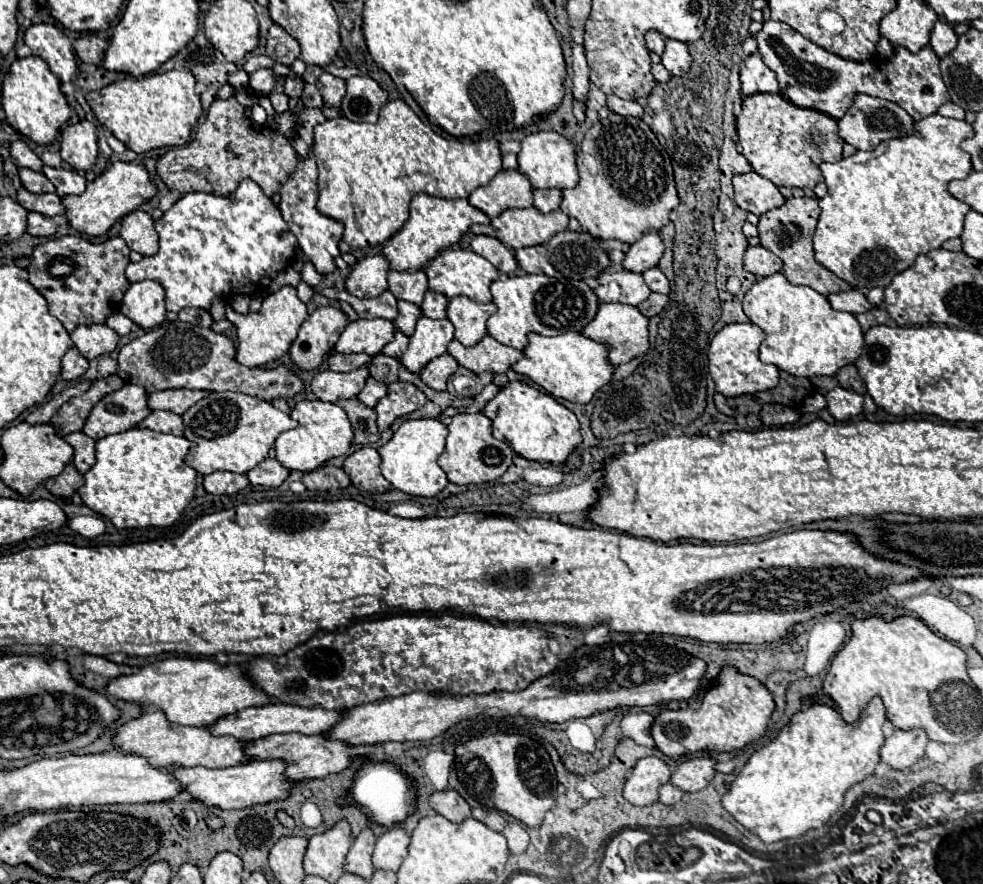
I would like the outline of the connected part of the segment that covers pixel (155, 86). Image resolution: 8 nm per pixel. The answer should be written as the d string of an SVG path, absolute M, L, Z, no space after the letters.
M189 71L151 73L139 79L121 79L109 83L99 91L87 93L97 121L105 125L125 147L135 153L147 153L159 147L185 145L191 139L191 131L203 113L201 101L195 95L195 77Z

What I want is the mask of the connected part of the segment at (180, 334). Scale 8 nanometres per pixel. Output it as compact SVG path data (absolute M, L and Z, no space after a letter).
M163 321L145 335L123 345L117 355L117 371L125 383L141 385L149 393L165 389L203 389L203 391L237 391L263 401L275 397L289 397L303 391L303 381L287 367L273 369L245 369L233 361L235 345L229 337L213 333L189 323Z

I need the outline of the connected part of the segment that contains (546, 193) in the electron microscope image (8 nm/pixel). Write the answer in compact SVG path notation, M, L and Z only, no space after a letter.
M537 189L533 191L533 207L541 213L549 213L559 209L561 191L559 189Z

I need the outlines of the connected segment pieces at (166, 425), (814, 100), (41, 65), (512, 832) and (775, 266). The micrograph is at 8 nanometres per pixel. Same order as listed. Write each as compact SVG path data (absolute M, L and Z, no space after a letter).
M151 411L143 421L137 423L137 427L147 427L147 429L153 429L153 431L171 433L171 435L183 433L181 417L175 415L175 413L169 413L169 411Z
M765 21L763 29L753 37L757 41L757 53L779 81L781 95L785 95L797 107L815 109L833 119L841 119L845 115L857 93L869 93L871 97L893 101L901 105L915 121L933 115L943 103L949 101L949 93L939 71L939 57L933 57L929 47L921 49L919 53L909 53L905 47L897 47L891 61L873 59L855 63L821 49L785 23Z
M25 57L11 63L1 87L1 105L7 123L37 145L51 145L71 115L71 107L59 89L59 79L41 57Z
M509 823L503 829L503 835L507 839L509 853L513 853L513 855L523 853L527 849L527 845L529 845L529 835L527 835L527 831L519 823Z
M747 247L743 255L743 267L745 271L757 277L769 277L773 273L779 273L783 269L783 263L777 255L773 255L763 247Z

